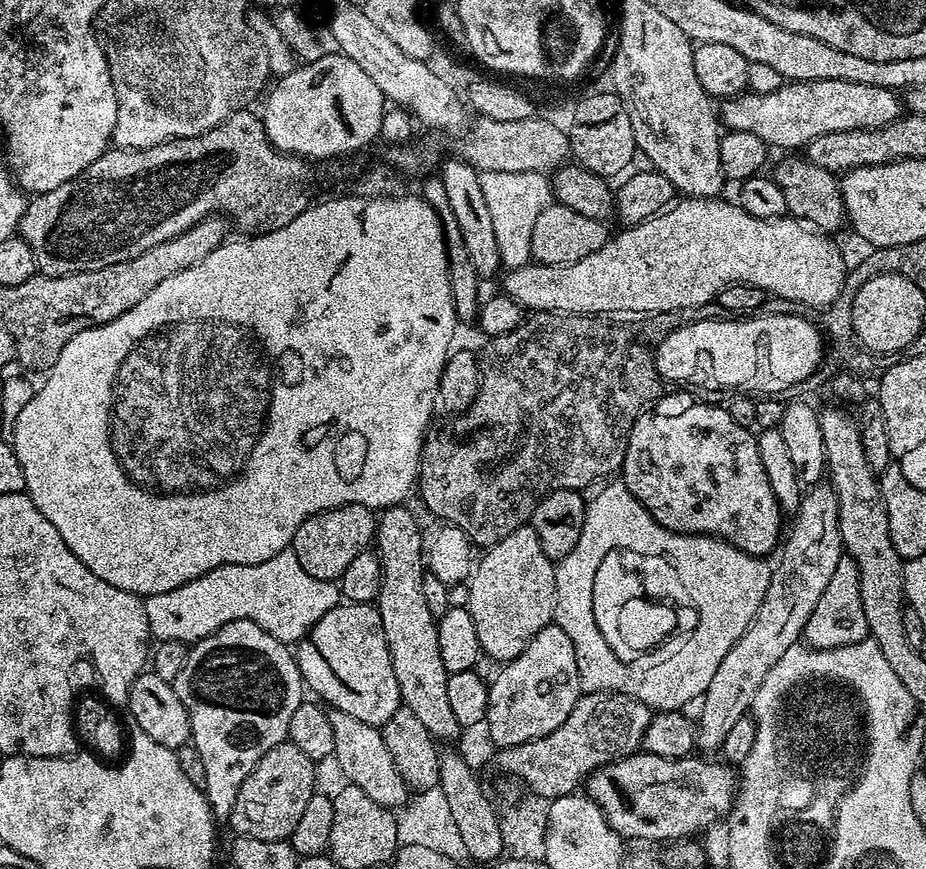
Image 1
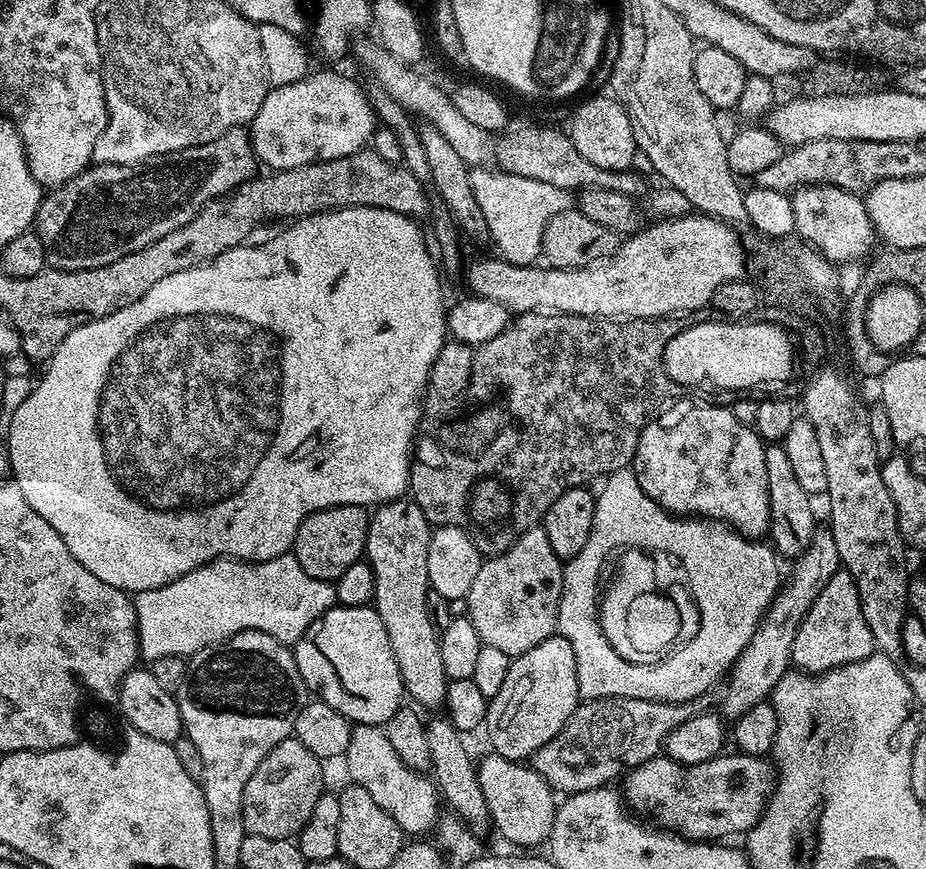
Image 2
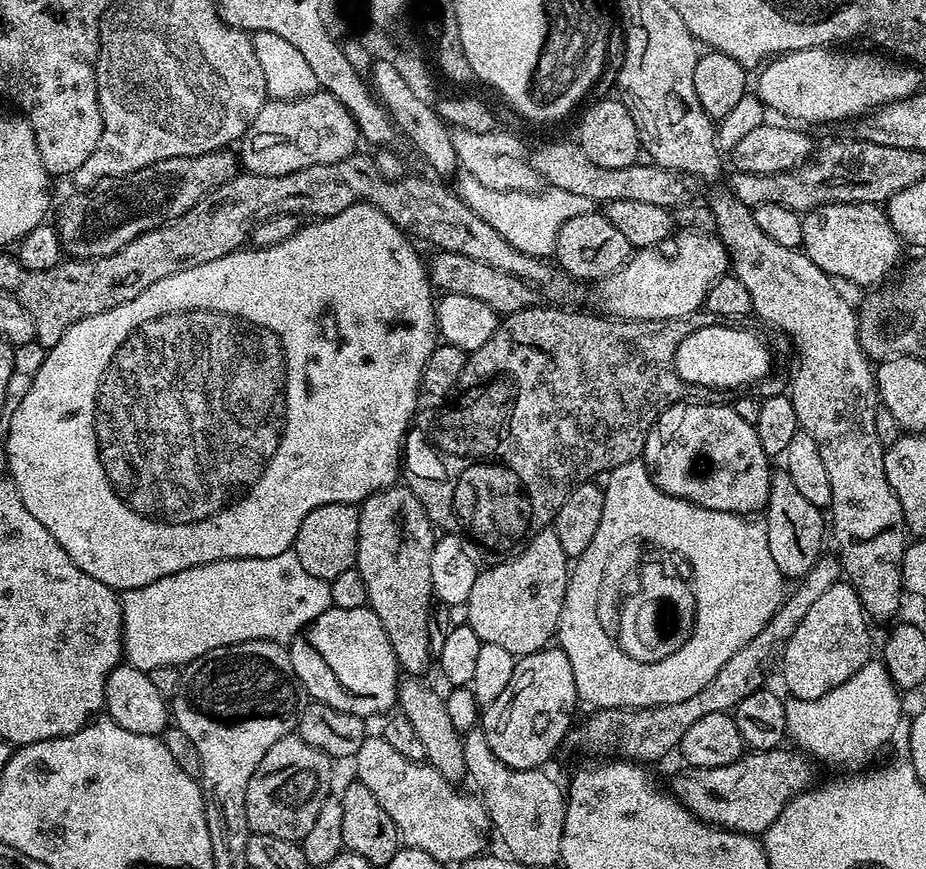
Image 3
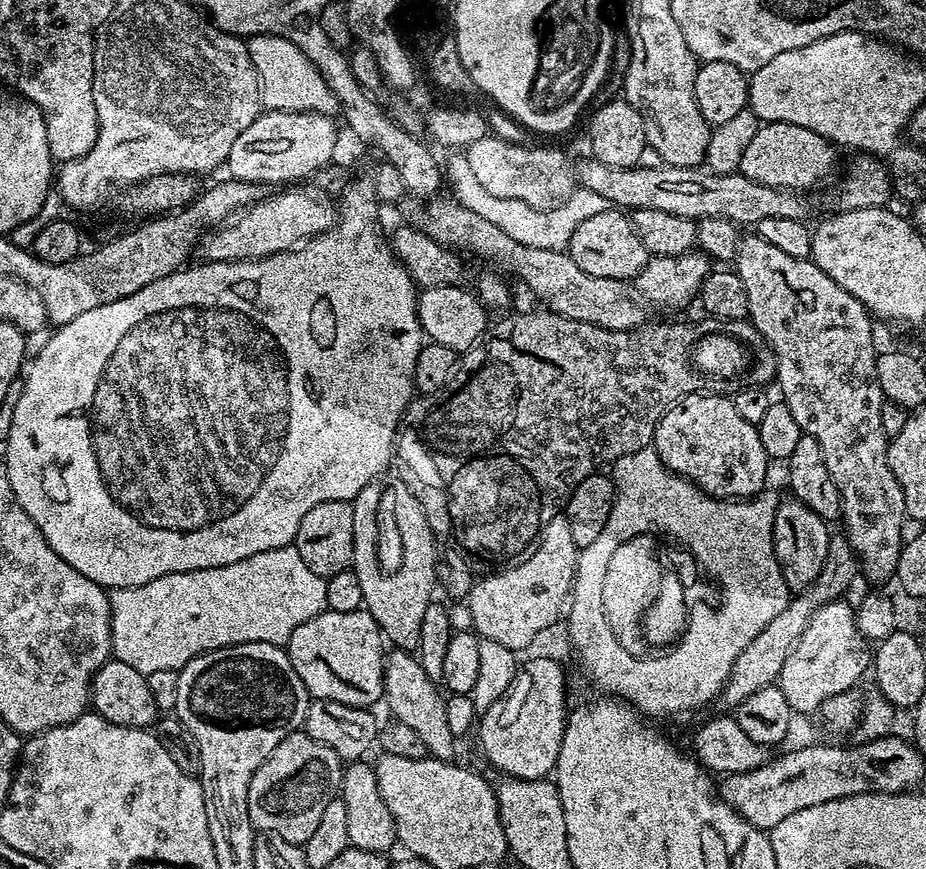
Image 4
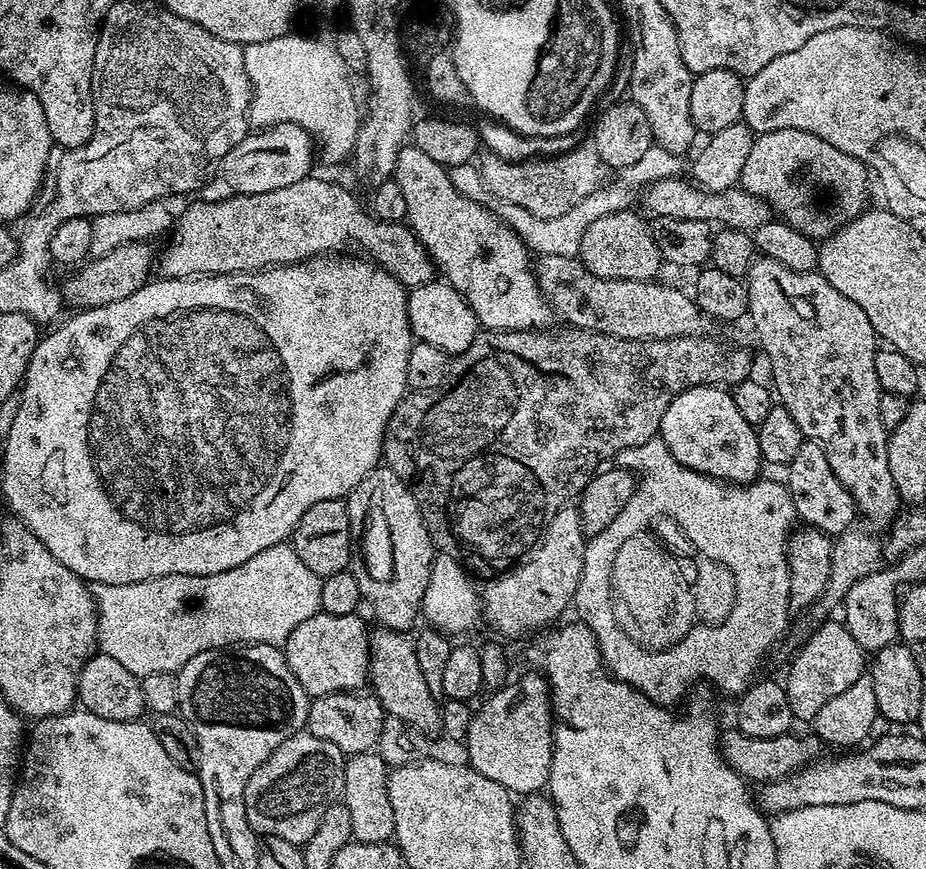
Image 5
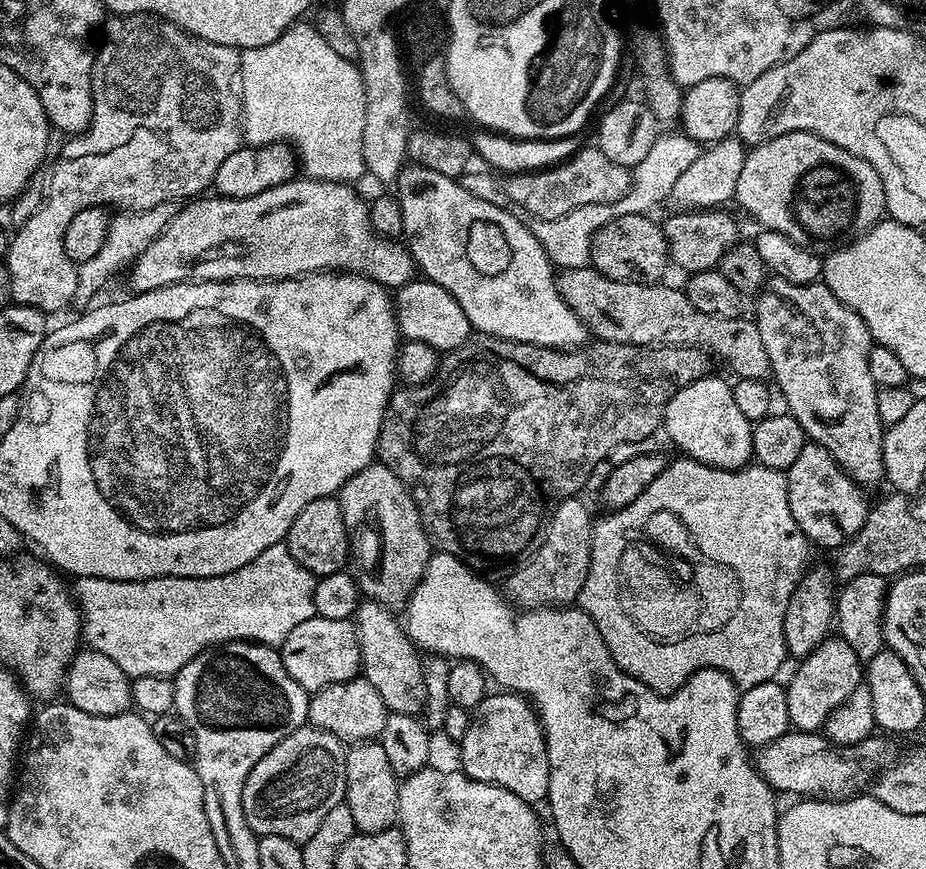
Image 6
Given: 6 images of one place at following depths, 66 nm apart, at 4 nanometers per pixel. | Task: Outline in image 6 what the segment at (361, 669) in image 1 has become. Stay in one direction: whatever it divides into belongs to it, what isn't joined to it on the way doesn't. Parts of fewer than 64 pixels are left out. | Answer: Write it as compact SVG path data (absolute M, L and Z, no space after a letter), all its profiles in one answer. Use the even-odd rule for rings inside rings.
M311 616L306 622L301 622L295 630L290 630L289 636L279 645L278 651L286 666L286 674L290 674L290 678L294 678L294 682L298 682L298 686L302 686L309 694L325 688L328 684L354 680L361 675L358 634L352 620Z

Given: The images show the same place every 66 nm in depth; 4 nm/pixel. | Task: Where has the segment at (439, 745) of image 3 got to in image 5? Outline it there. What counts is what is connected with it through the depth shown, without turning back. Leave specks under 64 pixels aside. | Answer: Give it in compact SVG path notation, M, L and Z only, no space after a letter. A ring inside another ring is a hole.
M383 626L371 629L368 638L368 672L371 691L387 715L410 722L414 730L429 734L441 731L441 701L432 693L430 686L426 686L426 678L418 666L415 643L405 633Z

